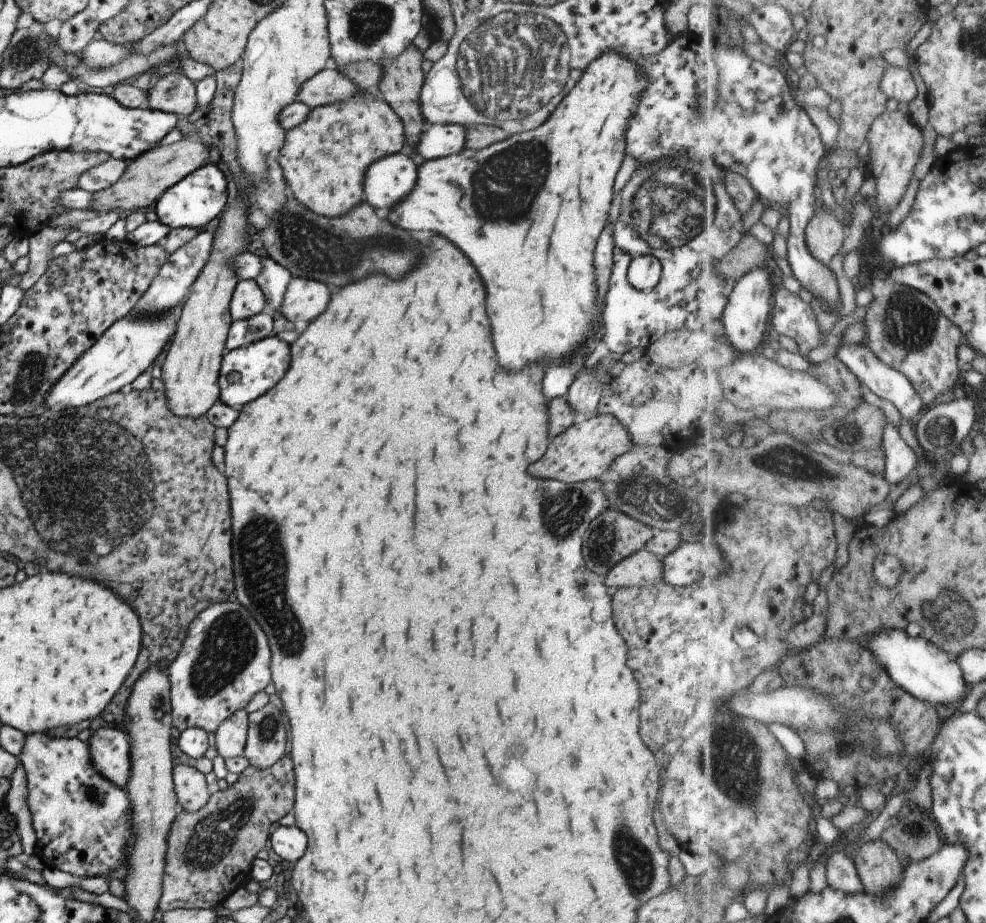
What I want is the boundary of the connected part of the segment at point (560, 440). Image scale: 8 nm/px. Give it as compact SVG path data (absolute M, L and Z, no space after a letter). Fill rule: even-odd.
M565 396L550 402L548 418L550 446L546 454L528 468L528 474L536 478L556 478L568 484L600 479L615 458L635 448L627 428L614 415L598 414L579 419Z

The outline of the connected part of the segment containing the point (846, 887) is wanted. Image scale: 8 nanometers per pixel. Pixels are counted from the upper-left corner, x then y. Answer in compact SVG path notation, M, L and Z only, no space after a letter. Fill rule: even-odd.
M836 850L827 862L829 886L844 892L858 894L865 889L857 862L846 852Z

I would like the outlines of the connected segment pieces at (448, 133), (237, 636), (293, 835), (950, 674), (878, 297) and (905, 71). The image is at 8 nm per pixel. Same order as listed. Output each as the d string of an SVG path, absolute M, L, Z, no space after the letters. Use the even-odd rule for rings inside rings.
M428 123L419 136L419 143L415 144L414 153L424 161L456 154L465 148L466 134L462 125Z
M238 601L211 604L199 612L189 624L178 654L166 670L171 684L173 726L180 731L198 727L207 733L216 732L224 720L233 712L246 708L252 697L270 684L270 658L270 646L264 630Z
M280 825L269 838L272 850L283 858L288 865L292 865L296 860L302 858L306 852L306 834L300 832L296 826Z
M906 629L886 630L864 642L870 642L870 648L878 662L900 686L913 693L916 698L936 705L952 704L967 696L968 681L963 666L957 658L923 634L913 638Z
M887 274L876 275L872 291L874 301L868 307L864 323L870 328L868 344L890 366L903 372L915 384L925 404L936 403L942 394L962 384L961 370L958 366L958 350L966 343L966 334L960 325L943 313L940 305L920 289L895 282Z
M890 65L886 76L883 78L884 92L890 97L901 102L912 102L920 94L920 88L914 80L910 68Z

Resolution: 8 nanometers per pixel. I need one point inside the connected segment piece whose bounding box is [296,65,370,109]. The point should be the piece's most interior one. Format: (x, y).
(328, 86)

